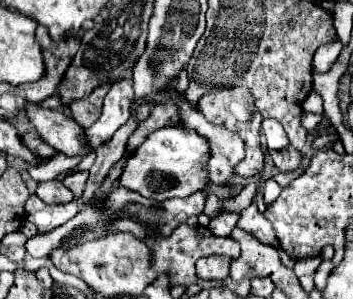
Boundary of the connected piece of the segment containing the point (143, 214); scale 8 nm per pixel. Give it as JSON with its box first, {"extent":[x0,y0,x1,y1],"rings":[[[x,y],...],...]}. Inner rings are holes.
{"extent":[25,187,207,257],"rings":[[[117,187],[117,193],[113,193],[113,201],[109,201],[109,205],[101,205],[101,209],[97,209],[97,205],[87,205],[69,223],[45,233],[45,235],[41,235],[41,233],[35,235],[33,239],[27,241],[25,247],[31,257],[47,257],[51,253],[51,249],[55,249],[55,247],[73,247],[81,241],[97,239],[97,237],[103,237],[107,233],[117,233],[117,231],[129,231],[137,239],[147,241],[147,245],[153,245],[153,239],[157,235],[167,237],[181,221],[185,221],[183,215],[185,217],[201,215],[203,207],[205,207],[205,199],[207,199],[207,191],[199,191],[199,193],[193,193],[191,197],[185,197],[185,199],[157,203],[157,201],[145,199],[143,195],[139,195],[135,191]]]}

